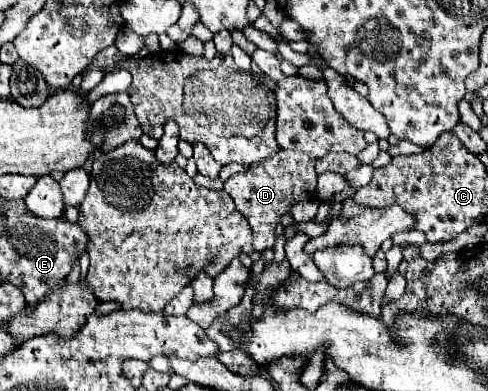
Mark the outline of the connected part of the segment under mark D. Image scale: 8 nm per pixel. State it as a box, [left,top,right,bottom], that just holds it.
[224,150,316,250]

